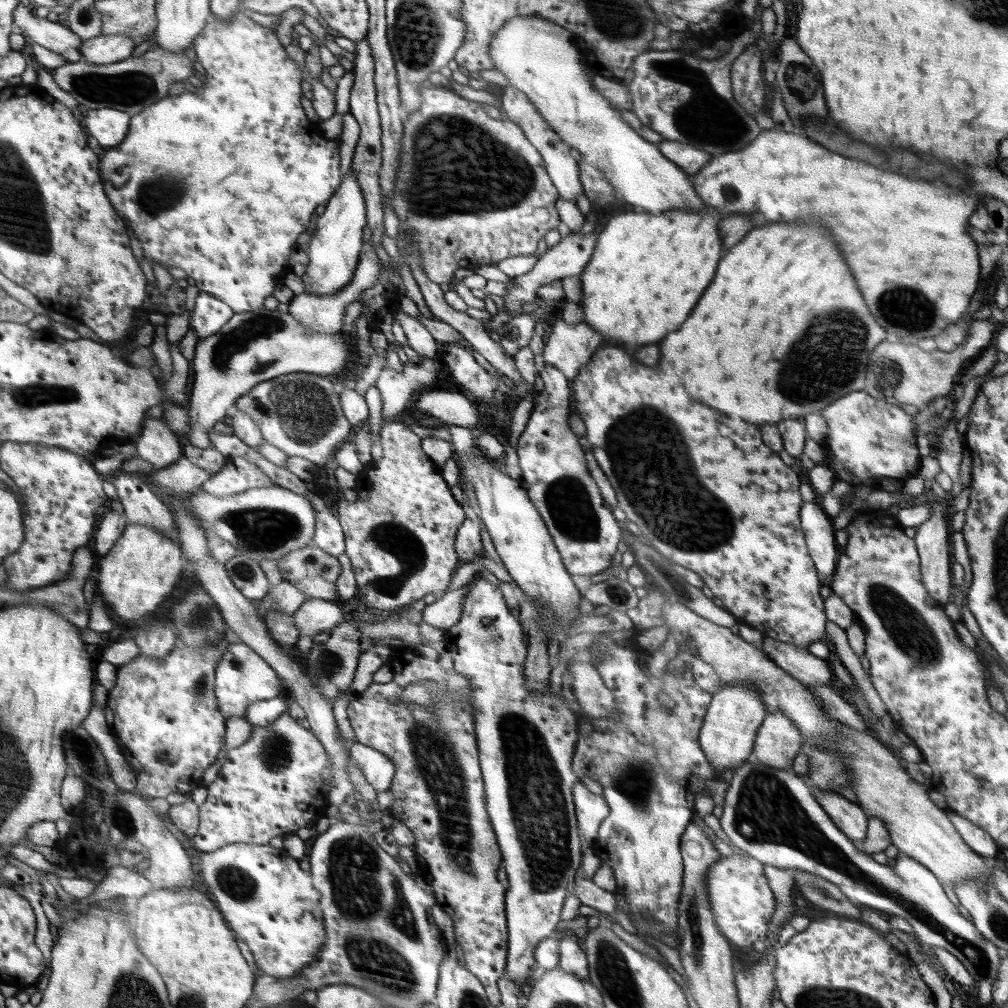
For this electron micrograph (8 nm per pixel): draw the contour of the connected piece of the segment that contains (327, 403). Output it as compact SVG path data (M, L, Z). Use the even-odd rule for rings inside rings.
M300 372L261 382L250 393L243 394L234 408L252 417L259 426L263 440L279 447L289 456L301 456L322 467L340 446L350 440L348 436L353 432L338 397L326 376ZM308 380L318 382L314 384Z

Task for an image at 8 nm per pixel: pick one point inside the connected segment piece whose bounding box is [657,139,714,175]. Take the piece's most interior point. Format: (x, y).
(690, 158)

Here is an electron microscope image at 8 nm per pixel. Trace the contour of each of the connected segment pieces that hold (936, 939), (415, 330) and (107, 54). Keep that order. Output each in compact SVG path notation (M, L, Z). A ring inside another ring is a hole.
M751 757L745 764L735 769L733 778L725 794L723 812L720 815L720 828L726 833L730 842L750 855L757 858L764 865L775 866L783 869L802 869L806 872L824 877L833 882L849 898L853 904L872 907L874 910L884 911L892 918L904 918L922 944L940 947L953 954L979 982L978 998L982 1005L988 1005L993 996L992 983L996 980L1001 965L998 947L992 944L976 927L960 914L944 893L939 878L936 878L927 866L920 864L916 859L901 854L890 861L890 864L881 865L870 856L864 854L857 847L854 840L843 834L839 827L832 822L830 815L820 806L815 798L814 787L794 772L792 768L780 770L770 767L763 762ZM930 922L936 922L942 930L950 932L954 940L948 940L940 929L934 929Z
M398 309L394 318L399 320L405 332L408 345L412 350L417 352L420 356L430 359L439 356L439 341L418 319L410 317L410 315L404 313L404 311L400 309Z
M100 34L82 44L81 60L96 64L120 62L131 56L135 49L133 40L126 34Z

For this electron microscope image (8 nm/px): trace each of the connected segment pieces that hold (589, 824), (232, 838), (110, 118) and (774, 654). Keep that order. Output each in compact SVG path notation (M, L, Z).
M578 781L574 786L576 814L579 815L580 833L586 840L596 841L600 823L609 815L609 808L602 795L588 791Z
M288 713L281 714L268 726L252 725L250 738L228 751L218 776L207 786L205 802L199 806L199 827L191 843L196 853L222 849L234 843L268 845L276 837L296 834L314 820L326 816L331 793L332 758L329 758L320 738L302 727Z
M114 108L90 110L85 114L85 129L101 148L120 146L127 137L132 118L126 112Z
M764 637L760 649L774 664L778 664L789 675L806 687L830 687L831 673L829 665L808 650L793 644L778 642Z

